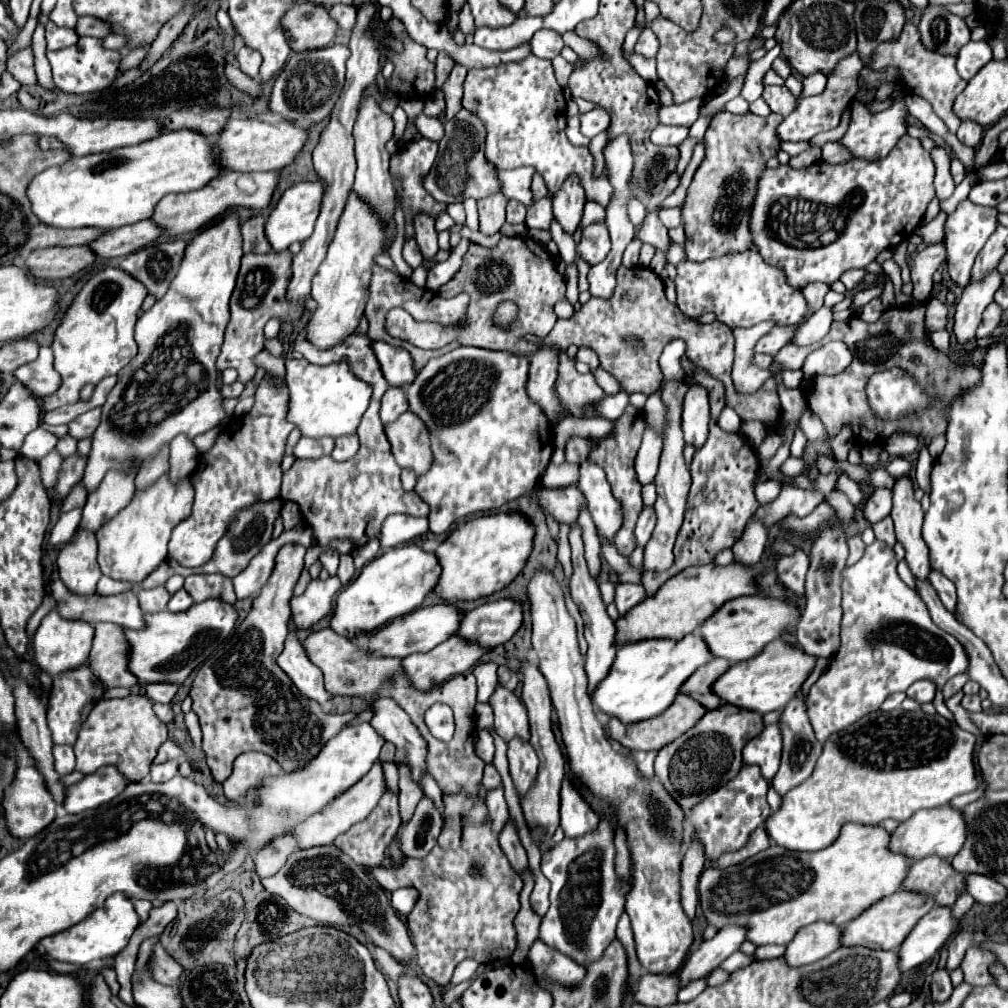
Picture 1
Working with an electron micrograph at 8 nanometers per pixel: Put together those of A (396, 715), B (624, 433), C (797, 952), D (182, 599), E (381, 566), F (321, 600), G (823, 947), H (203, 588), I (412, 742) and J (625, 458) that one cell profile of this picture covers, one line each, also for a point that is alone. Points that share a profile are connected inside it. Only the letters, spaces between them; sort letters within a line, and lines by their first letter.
A I
B J
C G
D
E
F
H

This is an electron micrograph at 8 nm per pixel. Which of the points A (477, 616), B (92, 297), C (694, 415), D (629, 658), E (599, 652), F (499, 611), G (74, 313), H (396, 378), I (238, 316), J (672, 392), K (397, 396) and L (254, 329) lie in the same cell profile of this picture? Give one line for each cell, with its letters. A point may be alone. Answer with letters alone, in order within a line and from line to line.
A F
B G
C
D
E
H
I L
J
K

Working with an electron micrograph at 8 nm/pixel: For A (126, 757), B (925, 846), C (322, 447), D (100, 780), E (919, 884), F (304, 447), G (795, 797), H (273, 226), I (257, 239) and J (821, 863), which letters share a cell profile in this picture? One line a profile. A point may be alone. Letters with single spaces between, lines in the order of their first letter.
A
B
C F
D
E
G
H
I
J

